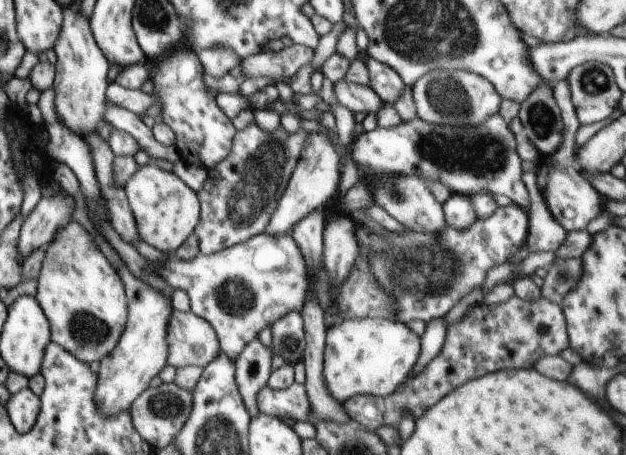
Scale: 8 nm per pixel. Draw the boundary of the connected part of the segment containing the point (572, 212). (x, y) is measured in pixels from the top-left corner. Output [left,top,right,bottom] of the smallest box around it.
[541,79,605,233]

